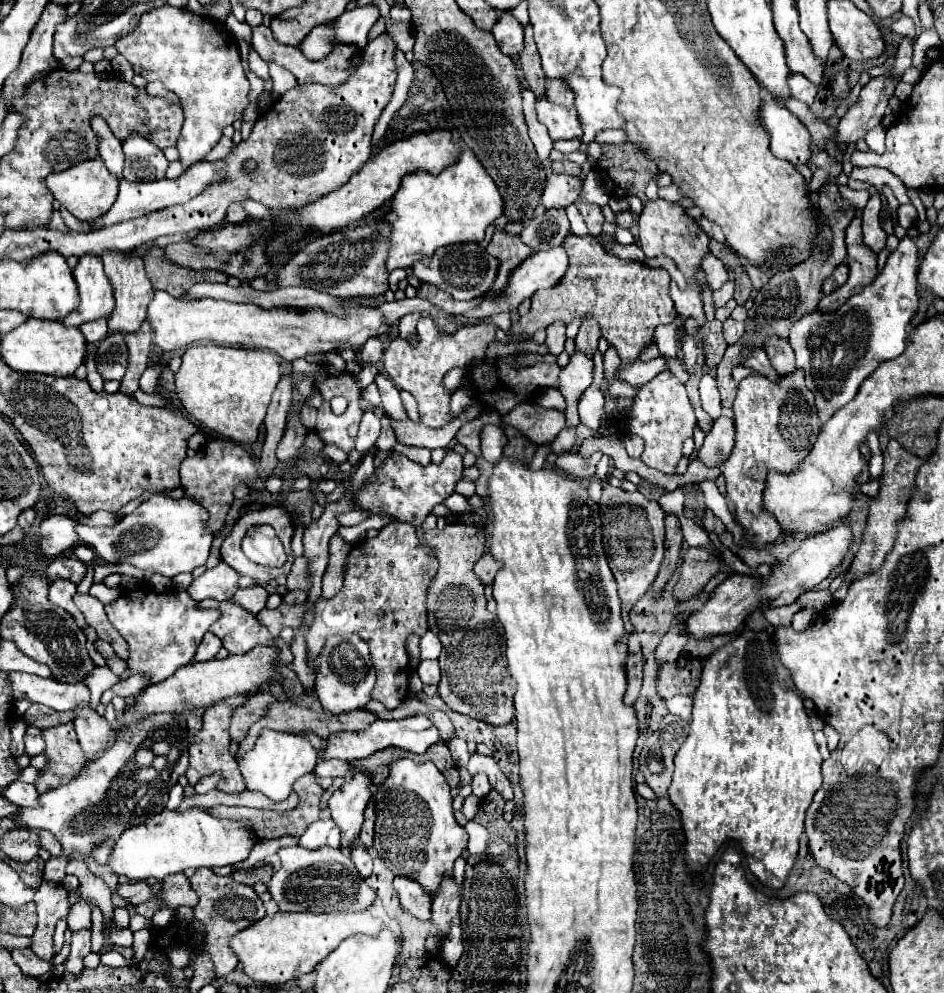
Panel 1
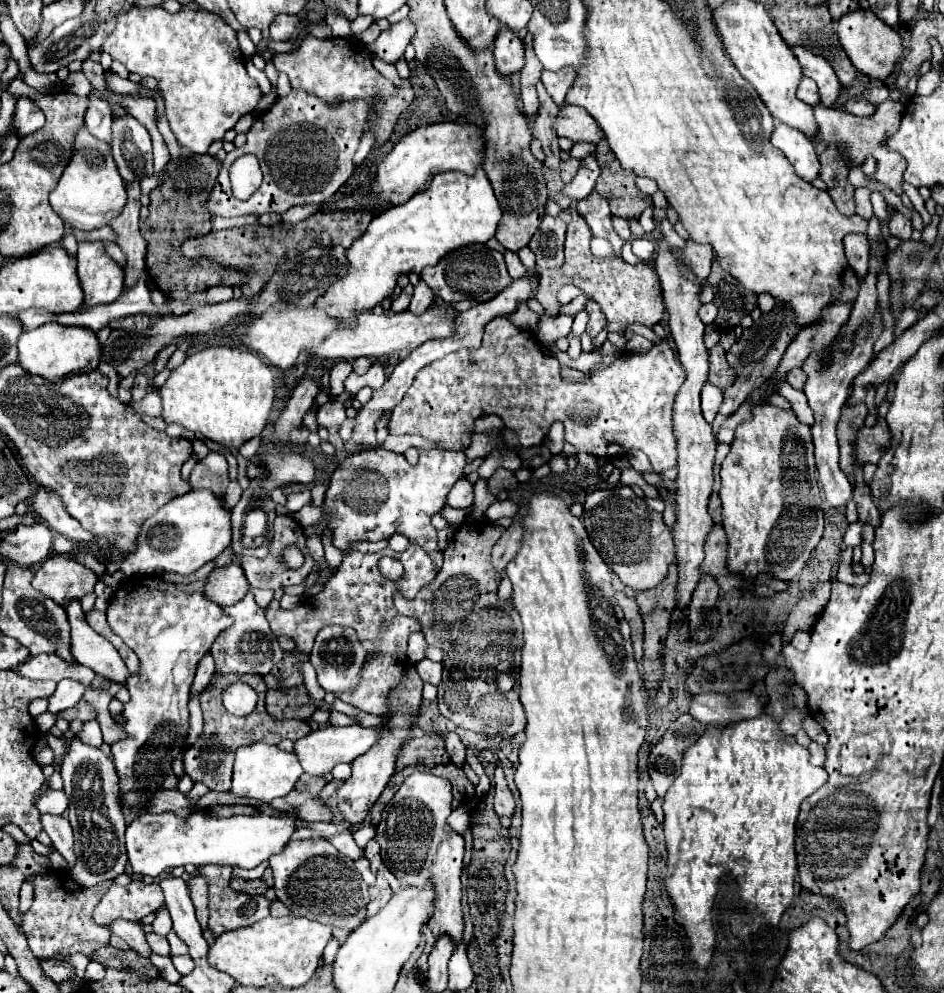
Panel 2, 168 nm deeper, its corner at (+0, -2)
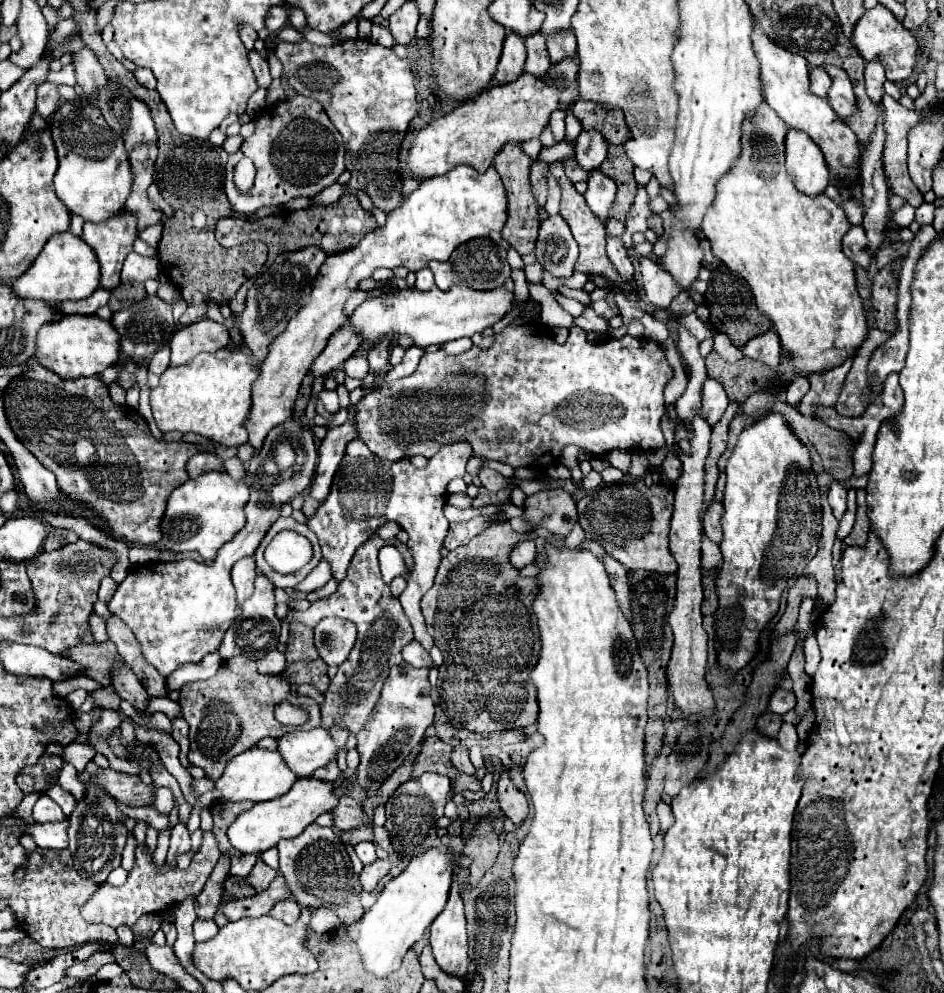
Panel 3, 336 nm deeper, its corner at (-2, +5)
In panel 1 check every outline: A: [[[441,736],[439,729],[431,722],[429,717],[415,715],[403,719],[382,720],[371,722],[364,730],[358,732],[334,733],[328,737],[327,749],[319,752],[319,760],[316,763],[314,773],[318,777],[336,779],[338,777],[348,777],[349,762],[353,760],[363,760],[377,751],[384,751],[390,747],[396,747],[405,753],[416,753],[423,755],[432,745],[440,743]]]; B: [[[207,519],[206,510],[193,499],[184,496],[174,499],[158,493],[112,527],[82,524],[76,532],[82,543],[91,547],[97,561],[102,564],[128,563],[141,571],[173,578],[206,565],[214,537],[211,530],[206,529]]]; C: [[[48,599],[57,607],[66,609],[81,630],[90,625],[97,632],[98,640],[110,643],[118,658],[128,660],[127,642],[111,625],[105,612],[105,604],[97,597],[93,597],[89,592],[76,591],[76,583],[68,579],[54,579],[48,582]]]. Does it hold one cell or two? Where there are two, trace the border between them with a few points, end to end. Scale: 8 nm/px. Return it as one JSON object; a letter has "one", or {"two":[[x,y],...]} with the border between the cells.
{"A":{"two":[[319,759],[321,757],[334,757],[348,762]]},"B":"one","C":{"two":[[76,591],[72,596],[72,600],[87,624]]}}

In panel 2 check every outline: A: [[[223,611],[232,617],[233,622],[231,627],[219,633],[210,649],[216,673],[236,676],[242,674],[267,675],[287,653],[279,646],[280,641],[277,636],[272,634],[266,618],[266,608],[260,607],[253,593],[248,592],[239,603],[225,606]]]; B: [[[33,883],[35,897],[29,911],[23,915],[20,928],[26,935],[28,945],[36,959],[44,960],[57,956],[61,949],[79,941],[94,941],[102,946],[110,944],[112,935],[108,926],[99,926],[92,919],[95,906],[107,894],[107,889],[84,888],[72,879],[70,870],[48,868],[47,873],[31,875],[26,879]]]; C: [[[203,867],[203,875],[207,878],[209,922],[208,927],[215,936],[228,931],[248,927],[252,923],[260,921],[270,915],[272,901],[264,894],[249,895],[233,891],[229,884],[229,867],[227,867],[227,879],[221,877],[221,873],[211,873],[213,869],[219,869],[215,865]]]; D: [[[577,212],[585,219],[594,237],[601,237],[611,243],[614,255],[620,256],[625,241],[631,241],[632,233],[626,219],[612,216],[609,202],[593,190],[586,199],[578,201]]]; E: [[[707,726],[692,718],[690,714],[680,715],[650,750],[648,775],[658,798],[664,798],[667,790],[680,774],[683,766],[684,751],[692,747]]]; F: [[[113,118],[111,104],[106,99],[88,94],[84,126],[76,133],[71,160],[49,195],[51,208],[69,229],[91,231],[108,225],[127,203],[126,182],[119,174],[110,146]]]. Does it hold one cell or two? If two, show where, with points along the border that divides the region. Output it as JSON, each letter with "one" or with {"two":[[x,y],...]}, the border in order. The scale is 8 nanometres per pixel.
{"A":"one","B":"one","C":"one","D":{"two":[[612,216],[611,223],[613,229],[625,240]]},"E":"one","F":{"two":[[84,125],[95,137],[109,144]]}}

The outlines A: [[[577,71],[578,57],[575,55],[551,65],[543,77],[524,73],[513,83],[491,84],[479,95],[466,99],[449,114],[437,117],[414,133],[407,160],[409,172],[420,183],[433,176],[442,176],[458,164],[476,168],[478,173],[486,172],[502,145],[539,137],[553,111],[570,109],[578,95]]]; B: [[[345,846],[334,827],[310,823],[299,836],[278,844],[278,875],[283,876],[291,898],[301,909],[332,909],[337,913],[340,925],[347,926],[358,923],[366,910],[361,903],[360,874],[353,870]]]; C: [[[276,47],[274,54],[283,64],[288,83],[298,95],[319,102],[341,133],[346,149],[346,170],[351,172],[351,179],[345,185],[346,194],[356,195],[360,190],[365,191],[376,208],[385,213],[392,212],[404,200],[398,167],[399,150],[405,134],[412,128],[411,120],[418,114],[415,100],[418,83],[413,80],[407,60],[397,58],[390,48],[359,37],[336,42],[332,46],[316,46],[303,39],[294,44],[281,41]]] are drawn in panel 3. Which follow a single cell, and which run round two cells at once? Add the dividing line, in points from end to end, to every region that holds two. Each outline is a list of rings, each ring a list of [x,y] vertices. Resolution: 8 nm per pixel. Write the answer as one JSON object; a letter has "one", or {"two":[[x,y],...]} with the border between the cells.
{"A":"one","B":"one","C":"one"}

